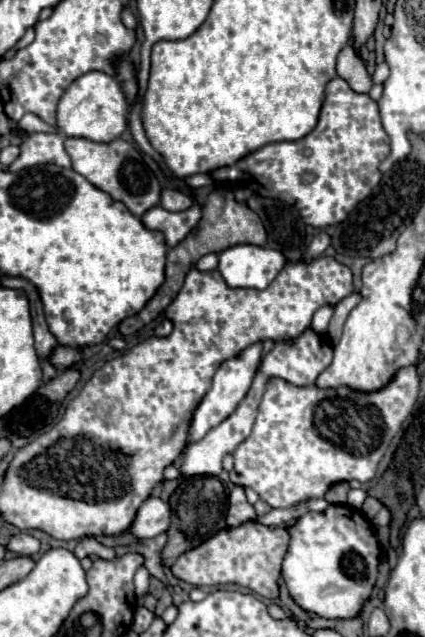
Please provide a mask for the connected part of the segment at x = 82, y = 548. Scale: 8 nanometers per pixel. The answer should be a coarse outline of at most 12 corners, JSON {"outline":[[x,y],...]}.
{"outline":[[82,537],[74,549],[78,559],[98,555],[114,559],[114,549],[104,547],[96,537]]}

